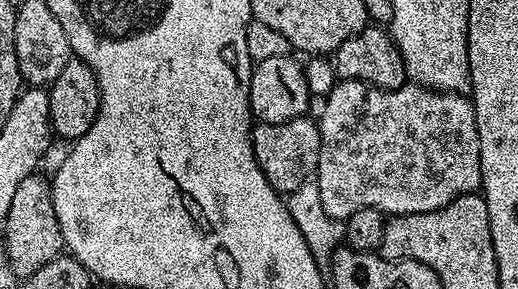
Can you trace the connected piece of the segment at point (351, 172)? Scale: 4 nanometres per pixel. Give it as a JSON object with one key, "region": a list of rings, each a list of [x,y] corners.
{"region":[[[340,80],[323,97],[322,104],[324,109],[318,115],[320,157],[314,179],[322,210],[330,218],[345,221],[350,214],[367,208],[389,217],[433,212],[481,187],[476,107],[467,95],[437,92],[411,82],[398,90],[382,90],[357,80]]]}

